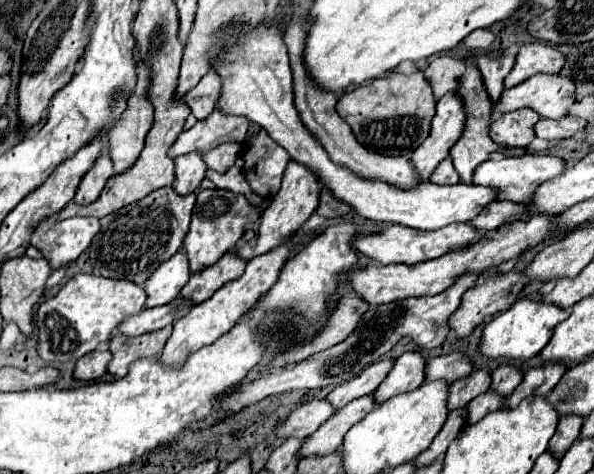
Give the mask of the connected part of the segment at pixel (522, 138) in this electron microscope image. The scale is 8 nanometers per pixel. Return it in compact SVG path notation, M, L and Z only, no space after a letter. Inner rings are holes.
M515 109L501 113L499 119L493 119L489 135L495 143L505 147L527 147L535 137L533 127L537 121L539 113L533 113L533 109Z

